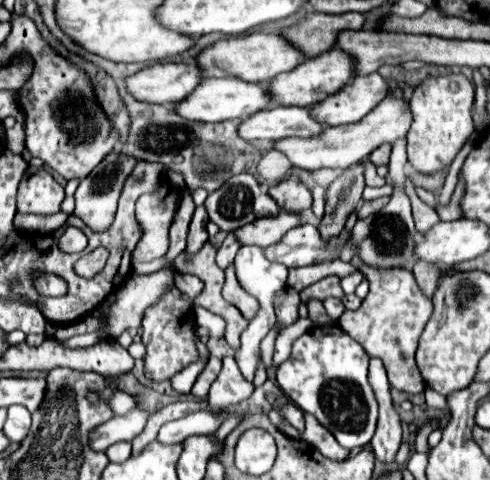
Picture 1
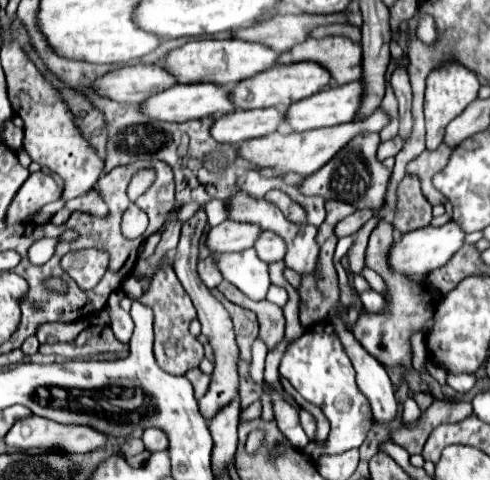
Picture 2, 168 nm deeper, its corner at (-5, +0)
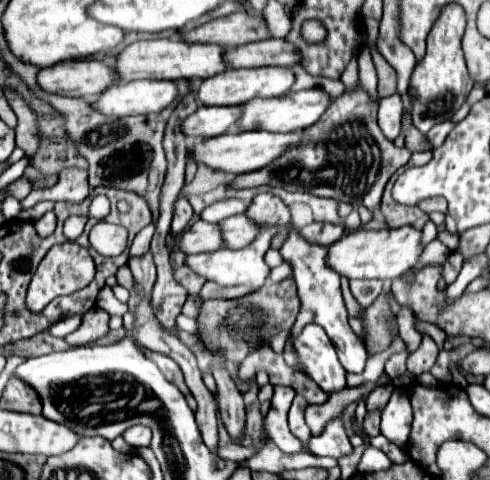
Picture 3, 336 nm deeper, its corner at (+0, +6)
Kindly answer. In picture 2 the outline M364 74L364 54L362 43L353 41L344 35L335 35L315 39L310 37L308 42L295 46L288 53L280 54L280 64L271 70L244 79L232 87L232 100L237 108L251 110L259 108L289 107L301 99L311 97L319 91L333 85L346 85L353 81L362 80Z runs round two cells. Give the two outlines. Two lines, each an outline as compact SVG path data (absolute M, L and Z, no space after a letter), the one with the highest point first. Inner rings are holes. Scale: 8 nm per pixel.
M335 35L315 39L295 46L288 53L280 54L280 64L296 62L297 60L316 60L324 64L332 72L335 85L346 85L362 80L364 74L364 54L362 43L353 41L344 35Z
M297 60L292 63L277 64L271 67L271 70L244 79L244 82L232 87L232 100L241 110L270 107L281 109L293 106L293 103L311 97L330 85L333 85L332 72L329 72L324 64L319 64L316 60Z

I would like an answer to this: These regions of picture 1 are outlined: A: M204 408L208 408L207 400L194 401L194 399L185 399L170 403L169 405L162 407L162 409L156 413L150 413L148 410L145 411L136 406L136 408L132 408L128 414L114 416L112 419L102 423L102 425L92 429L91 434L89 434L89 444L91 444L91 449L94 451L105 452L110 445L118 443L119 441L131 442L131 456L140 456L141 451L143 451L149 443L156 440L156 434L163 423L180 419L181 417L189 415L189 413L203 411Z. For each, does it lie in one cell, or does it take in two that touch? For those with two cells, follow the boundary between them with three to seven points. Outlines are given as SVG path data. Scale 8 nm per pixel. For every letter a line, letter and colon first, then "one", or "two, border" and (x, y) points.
A: two, border (154, 413), (146, 420), (142, 430), (131, 442)

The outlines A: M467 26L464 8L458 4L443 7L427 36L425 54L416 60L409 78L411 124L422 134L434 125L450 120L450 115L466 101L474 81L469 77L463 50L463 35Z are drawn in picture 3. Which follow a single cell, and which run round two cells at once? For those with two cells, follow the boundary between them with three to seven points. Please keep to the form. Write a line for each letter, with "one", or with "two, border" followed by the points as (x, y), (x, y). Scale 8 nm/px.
A: one

